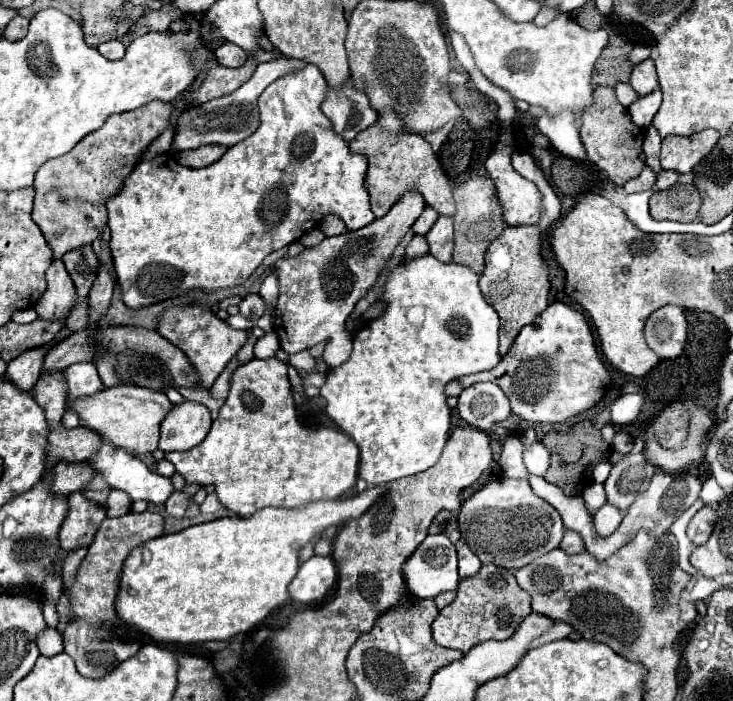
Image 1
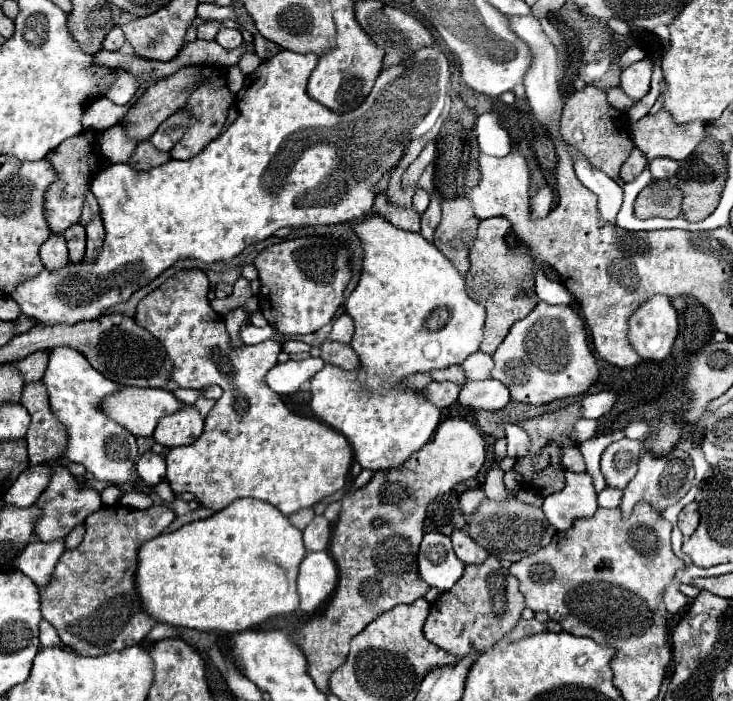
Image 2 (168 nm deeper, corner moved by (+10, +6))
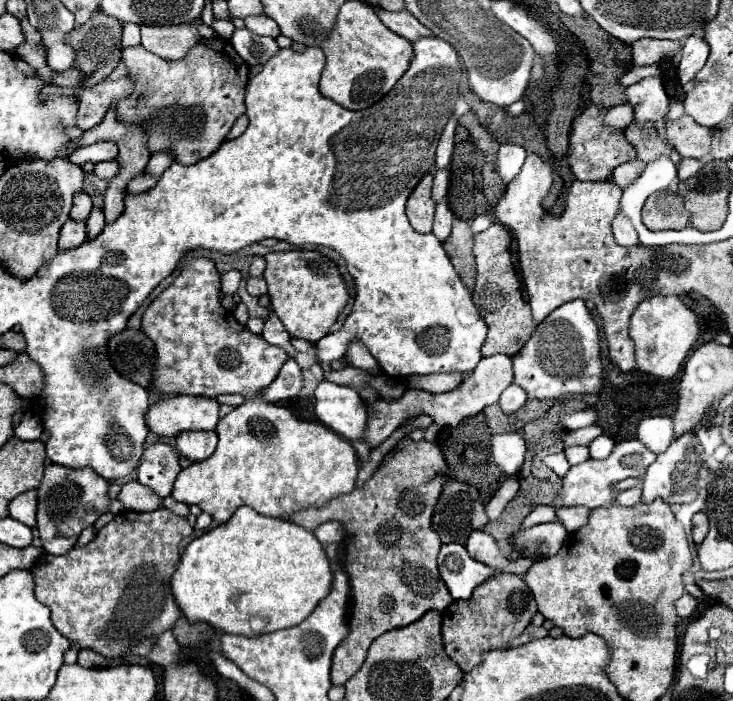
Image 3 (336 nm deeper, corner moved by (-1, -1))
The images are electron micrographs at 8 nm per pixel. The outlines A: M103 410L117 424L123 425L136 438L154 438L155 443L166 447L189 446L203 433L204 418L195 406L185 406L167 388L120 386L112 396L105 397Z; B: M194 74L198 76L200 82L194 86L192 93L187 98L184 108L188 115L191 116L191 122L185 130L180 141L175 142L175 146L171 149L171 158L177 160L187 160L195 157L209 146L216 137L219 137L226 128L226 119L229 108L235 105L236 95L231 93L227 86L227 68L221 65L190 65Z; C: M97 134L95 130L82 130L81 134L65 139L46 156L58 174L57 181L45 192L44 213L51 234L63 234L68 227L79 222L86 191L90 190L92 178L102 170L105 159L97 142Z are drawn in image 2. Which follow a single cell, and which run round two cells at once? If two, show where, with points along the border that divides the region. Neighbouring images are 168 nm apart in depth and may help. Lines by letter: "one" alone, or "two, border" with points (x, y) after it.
A: two, border (186, 407), (163, 416), (156, 423), (152, 436)
B: one
C: one

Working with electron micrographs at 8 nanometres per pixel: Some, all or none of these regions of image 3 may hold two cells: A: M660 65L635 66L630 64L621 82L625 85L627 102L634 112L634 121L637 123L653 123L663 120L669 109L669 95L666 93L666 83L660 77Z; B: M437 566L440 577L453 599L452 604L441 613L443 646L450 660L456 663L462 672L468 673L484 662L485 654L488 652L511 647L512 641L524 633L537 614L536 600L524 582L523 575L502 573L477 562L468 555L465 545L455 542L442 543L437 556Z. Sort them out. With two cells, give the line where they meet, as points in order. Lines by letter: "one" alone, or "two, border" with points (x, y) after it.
A: two, border (659, 75), (643, 77), (626, 87)
B: two, border (497, 573), (479, 584), (466, 599), (453, 600)

